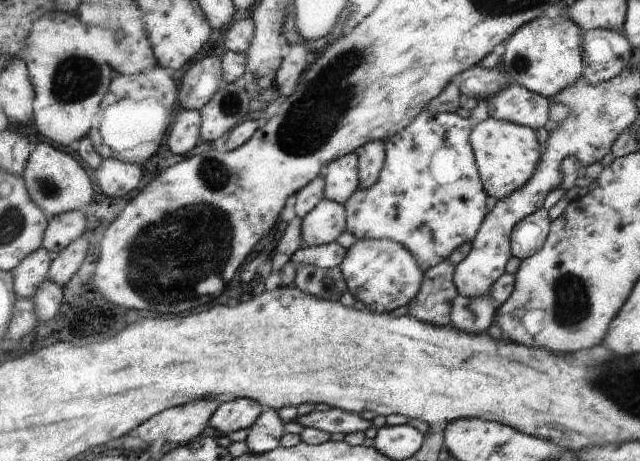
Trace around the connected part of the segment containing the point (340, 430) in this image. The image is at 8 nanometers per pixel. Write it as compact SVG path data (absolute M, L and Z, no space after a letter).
M316 410L310 412L308 416L300 416L298 424L302 424L304 428L314 428L314 430L322 430L324 434L332 436L332 434L356 434L356 432L366 432L370 428L368 422L364 422L362 418L342 412L342 410Z

